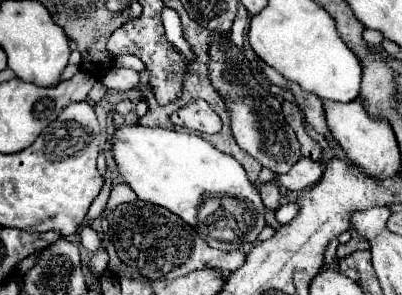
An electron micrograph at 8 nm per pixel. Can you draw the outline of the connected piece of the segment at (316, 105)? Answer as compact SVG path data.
M290 83L290 91L298 103L298 107L304 111L304 119L310 127L316 129L316 133L320 133L326 139L332 139L328 127L326 127L326 117L324 117L324 109L322 109L322 99L314 97L314 93L306 93L304 89L300 89L296 83Z

